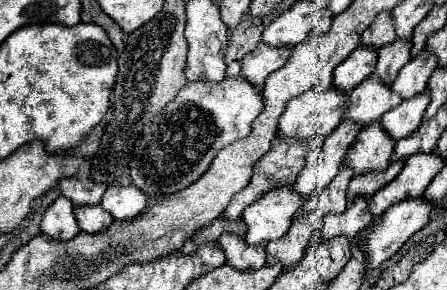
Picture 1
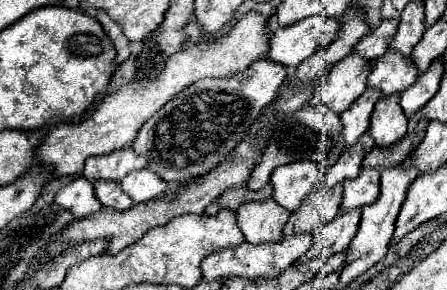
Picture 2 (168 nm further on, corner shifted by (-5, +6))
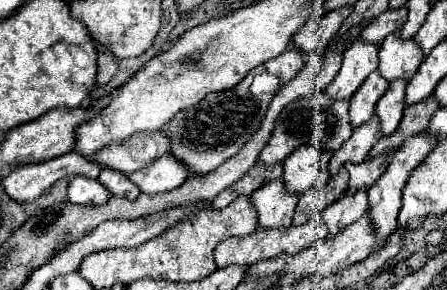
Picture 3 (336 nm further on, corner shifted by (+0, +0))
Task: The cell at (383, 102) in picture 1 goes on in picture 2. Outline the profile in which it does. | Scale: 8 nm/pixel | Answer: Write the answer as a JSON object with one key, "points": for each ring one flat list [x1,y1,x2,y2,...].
{"points":[[388,49,384,57,376,59,376,65,368,77,368,85,382,91,382,97,388,97,392,93,406,91,416,79,418,69,412,65,412,57,400,57,396,49]]}

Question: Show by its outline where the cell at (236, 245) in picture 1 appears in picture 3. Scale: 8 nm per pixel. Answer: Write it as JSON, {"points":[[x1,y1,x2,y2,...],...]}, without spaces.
{"points":[[275,179,265,183,251,195,251,203,257,211,259,229,287,229,295,211,297,197,283,191,283,181]]}

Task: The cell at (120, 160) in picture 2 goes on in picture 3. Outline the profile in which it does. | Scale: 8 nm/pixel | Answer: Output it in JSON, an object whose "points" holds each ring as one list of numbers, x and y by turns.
{"points":[[153,131,147,135,135,135,135,139,127,139,127,143,105,147,103,151,99,151,99,155,93,155,91,161,123,175,131,175,133,171,143,169,159,159,167,151,167,147,169,139,161,131]]}

